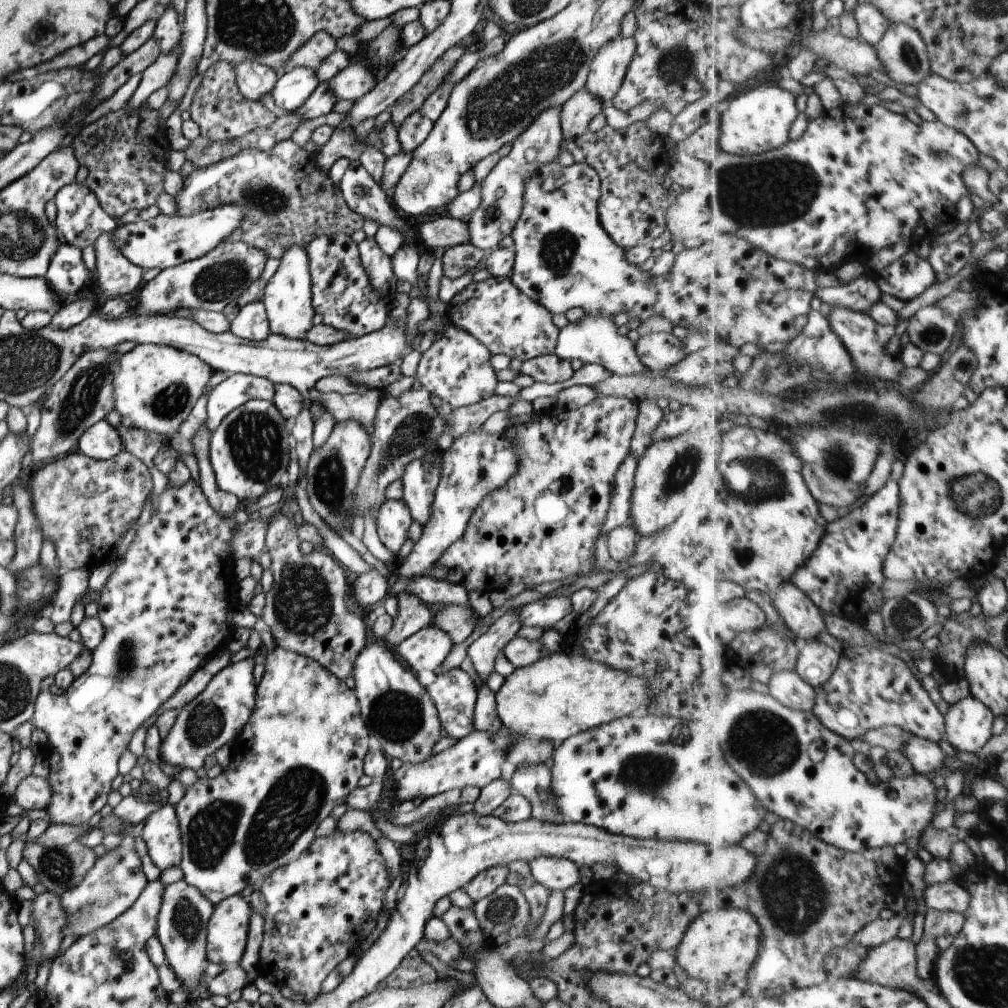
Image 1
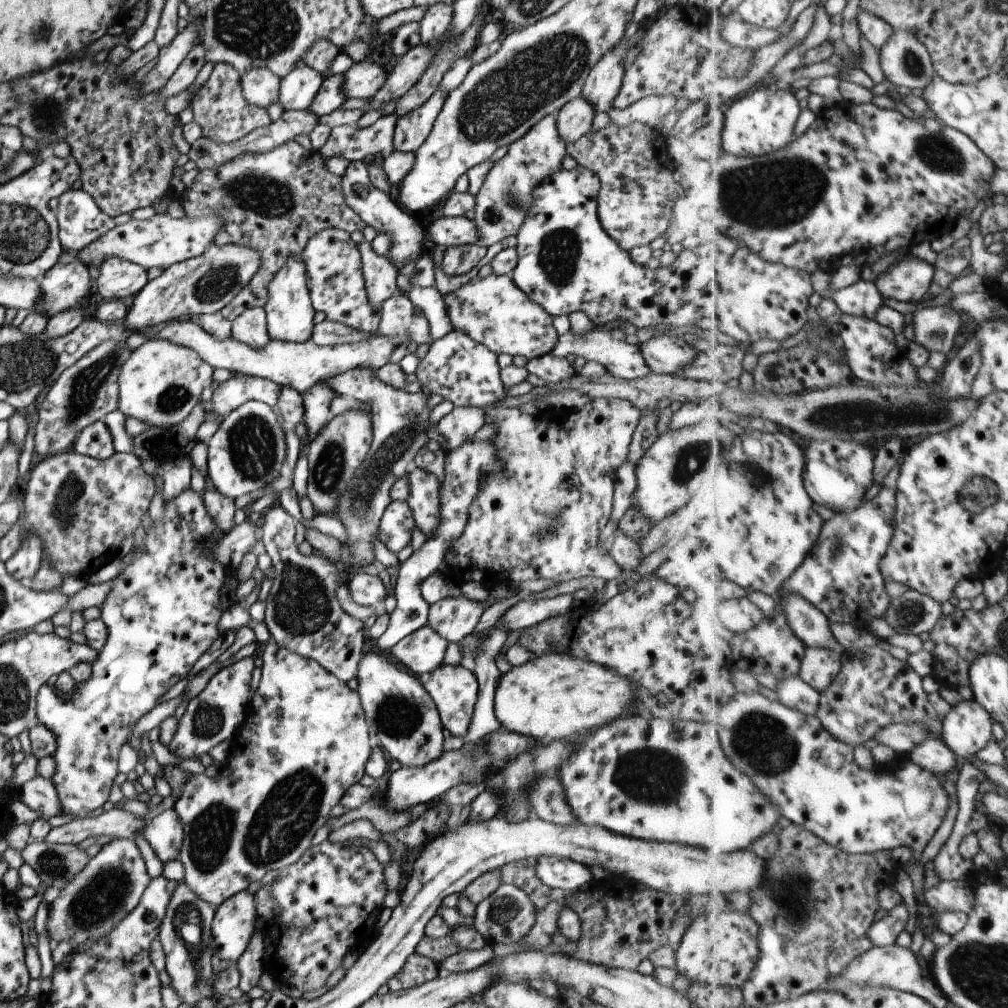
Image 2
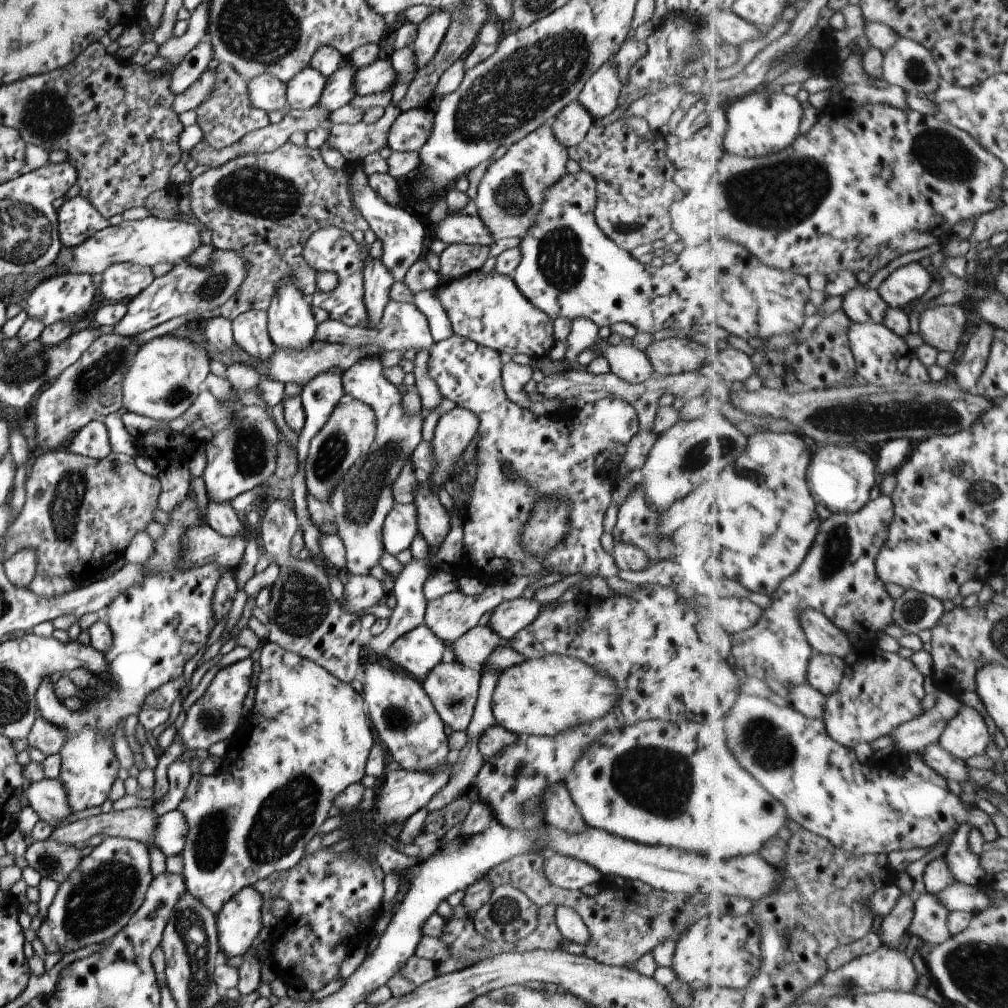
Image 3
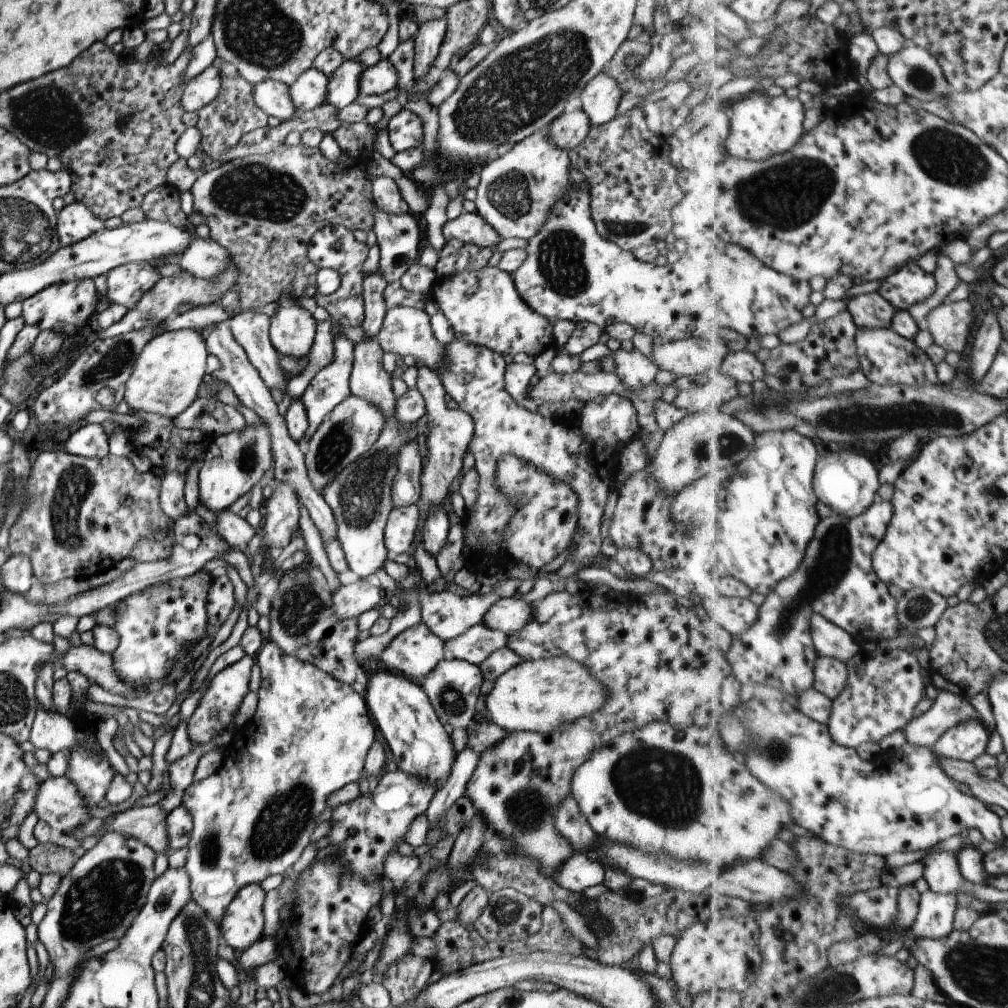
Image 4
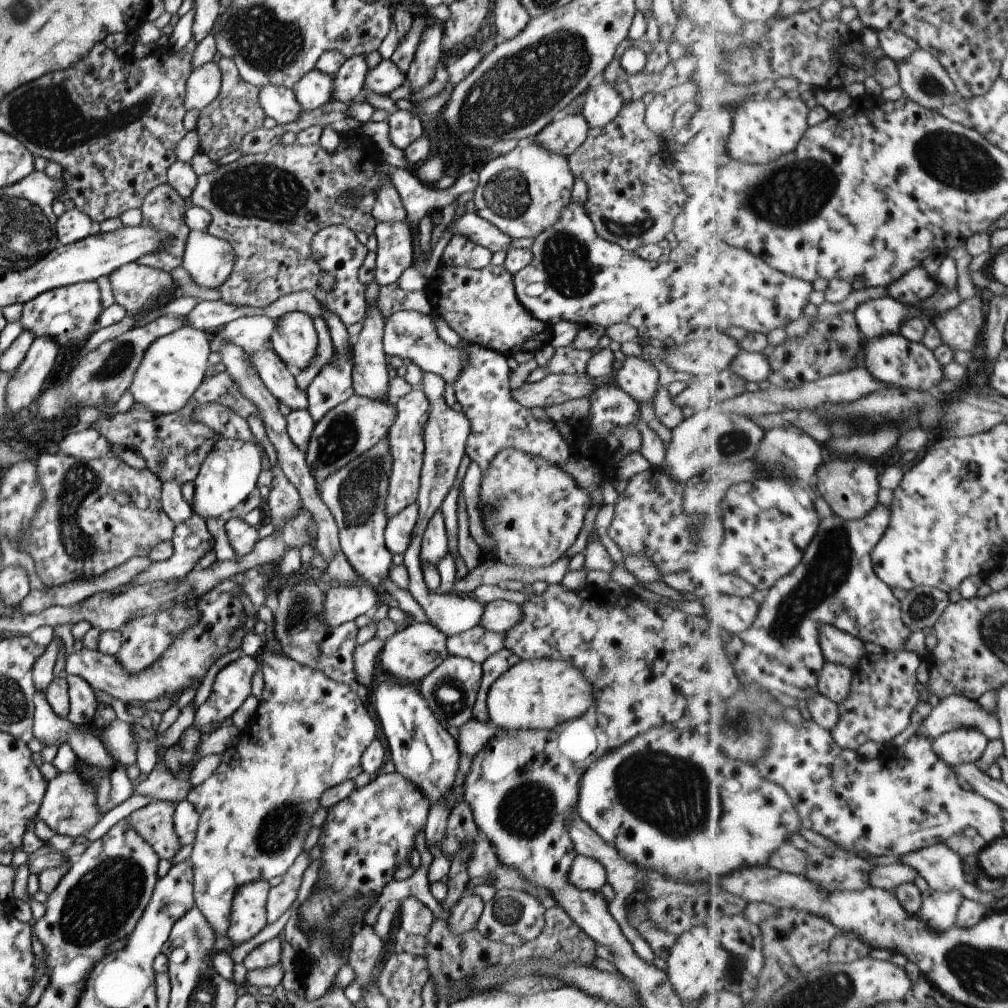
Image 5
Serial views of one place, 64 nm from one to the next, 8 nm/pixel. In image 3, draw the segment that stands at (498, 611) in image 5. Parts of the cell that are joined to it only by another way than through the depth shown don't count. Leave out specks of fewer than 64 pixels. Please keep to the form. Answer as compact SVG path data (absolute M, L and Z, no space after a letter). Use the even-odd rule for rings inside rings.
M518 597L498 604L491 612L488 626L506 640L538 618L542 604L534 599Z

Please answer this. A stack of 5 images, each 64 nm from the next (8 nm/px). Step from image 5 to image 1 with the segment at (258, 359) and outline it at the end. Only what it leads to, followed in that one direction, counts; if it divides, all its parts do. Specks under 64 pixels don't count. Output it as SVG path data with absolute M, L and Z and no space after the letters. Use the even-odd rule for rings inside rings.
M251 302L244 306L230 323L230 331L250 342L264 342L271 332L263 302Z

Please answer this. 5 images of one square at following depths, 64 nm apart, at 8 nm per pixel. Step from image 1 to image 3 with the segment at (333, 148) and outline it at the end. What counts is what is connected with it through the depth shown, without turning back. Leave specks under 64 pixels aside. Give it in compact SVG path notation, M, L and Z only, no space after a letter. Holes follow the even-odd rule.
M390 103L384 108L383 116L372 124L333 125L327 138L328 146L336 148L348 163L362 162L369 154L379 155L388 147L388 132L400 113L397 104Z

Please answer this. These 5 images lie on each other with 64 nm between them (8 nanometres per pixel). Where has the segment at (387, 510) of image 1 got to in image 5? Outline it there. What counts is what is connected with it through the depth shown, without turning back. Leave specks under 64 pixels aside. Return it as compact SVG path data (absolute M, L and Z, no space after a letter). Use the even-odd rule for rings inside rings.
M417 503L407 506L404 510L398 512L396 516L387 519L384 540L392 555L406 552L418 521L419 506Z

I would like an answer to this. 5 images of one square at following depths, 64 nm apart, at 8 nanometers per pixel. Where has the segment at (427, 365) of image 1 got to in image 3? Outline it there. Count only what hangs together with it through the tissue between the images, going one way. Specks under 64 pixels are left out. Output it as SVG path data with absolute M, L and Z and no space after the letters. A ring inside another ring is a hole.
M452 335L448 340L435 342L434 346L430 348L428 366L426 366L428 376L436 380L436 384L438 384L438 388L440 388L443 398L453 400L456 403L456 406L470 410L470 412L473 412L479 418L478 434L476 435L480 435L480 439L475 448L476 460L478 460L478 470L476 470L473 494L466 506L465 521L463 523L464 536L461 567L463 568L464 573L474 578L478 578L478 580L481 580L485 585L501 582L502 578L510 575L536 576L536 574L546 572L546 570L548 570L548 572L554 572L554 574L562 574L562 576L564 576L563 578L576 573L582 574L582 576L601 576L605 580L612 578L612 576L618 576L618 572L620 572L620 570L618 570L619 566L614 562L614 557L602 548L600 545L600 538L602 538L602 533L604 533L604 526L602 526L602 524L604 524L604 516L606 516L606 510L608 510L608 506L610 506L610 502L612 502L613 490L615 489L617 477L620 476L619 466L620 462L622 462L622 456L624 456L624 452L626 452L630 439L639 431L639 423L641 420L637 415L636 409L625 400L614 396L608 396L593 403L584 403L581 407L577 407L576 409L554 411L552 414L548 414L548 416L537 416L529 409L514 404L508 398L503 387L502 369L503 364L500 360L499 352L496 352L487 346L480 346L479 344L476 344L476 342L472 342L469 338L462 338L458 335ZM502 464L510 464L510 466L512 466L512 470L514 470L514 474L516 474L512 480L504 474L504 466L502 466ZM548 498L552 498L552 500L556 500L556 502L566 502L566 504L570 506L570 518L568 518L568 520L570 520L570 522L568 522L568 524L570 524L570 530L568 530L568 534L562 538L562 542L558 542L544 558L538 560L538 558L532 558L532 556L522 548L522 542L520 542L520 540L522 540L522 530L524 530L524 526L526 526L526 522L528 522L528 518L530 518L534 506L536 506L538 502L542 502L542 500L548 500Z

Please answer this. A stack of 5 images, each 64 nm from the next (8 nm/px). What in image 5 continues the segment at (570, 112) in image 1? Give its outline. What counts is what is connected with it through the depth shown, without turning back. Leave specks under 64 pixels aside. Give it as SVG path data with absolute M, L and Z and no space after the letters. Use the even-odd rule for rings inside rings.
M582 113L569 114L561 120L553 120L546 125L533 139L536 144L548 152L568 158L574 154L588 136L588 122Z

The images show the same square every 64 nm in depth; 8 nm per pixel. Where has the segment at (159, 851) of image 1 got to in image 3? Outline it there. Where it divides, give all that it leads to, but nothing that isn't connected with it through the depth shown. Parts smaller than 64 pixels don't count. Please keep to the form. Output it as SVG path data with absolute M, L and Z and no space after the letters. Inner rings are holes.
M171 810L158 817L158 826L154 832L154 846L168 858L181 854L186 846L188 822L181 810Z

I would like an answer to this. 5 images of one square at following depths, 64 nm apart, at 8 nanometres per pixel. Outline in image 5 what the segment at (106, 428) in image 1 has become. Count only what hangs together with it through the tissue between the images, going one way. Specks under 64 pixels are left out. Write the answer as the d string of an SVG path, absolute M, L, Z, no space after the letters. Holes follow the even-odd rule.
M98 430L72 431L59 442L59 450L72 458L94 460L111 452L110 443Z

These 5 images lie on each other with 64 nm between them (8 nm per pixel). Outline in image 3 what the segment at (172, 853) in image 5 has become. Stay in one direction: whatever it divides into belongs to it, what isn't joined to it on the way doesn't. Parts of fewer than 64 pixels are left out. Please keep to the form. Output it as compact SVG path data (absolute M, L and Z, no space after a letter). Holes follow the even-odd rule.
M131 807L122 809L121 811L112 809L108 813L101 813L98 816L84 818L67 825L62 824L59 827L55 827L49 839L57 843L73 845L78 844L78 842L86 842L90 840L92 836L98 836L98 834L102 836L102 834L104 834L104 836L108 837L134 839L146 846L156 848L156 846L154 846L156 826L158 826L158 816L156 816L154 810L140 807Z

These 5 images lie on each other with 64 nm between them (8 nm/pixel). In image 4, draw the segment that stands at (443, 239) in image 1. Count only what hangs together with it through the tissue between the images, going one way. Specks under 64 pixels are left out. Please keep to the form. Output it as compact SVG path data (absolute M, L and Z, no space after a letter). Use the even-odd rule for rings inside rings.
M476 212L462 213L456 219L446 221L443 235L447 241L456 238L491 249L502 241L502 236Z

